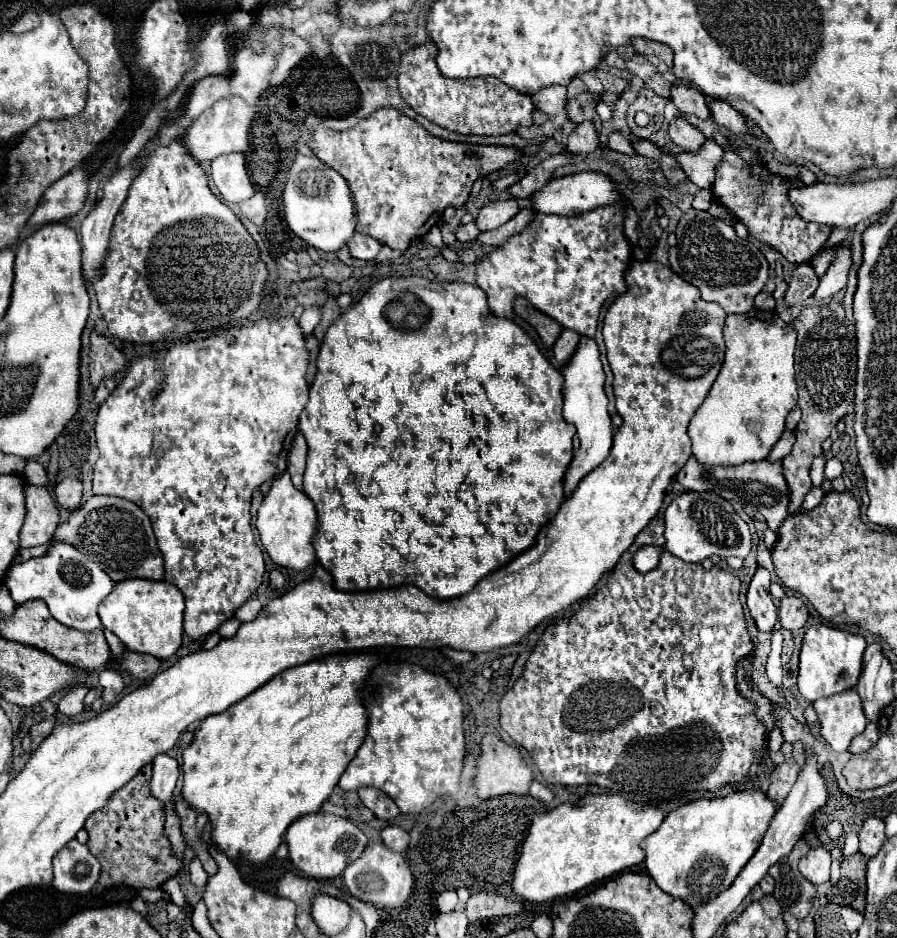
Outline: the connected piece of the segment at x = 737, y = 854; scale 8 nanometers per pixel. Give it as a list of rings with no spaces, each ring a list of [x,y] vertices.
[[[760,789],[730,793],[726,797],[702,797],[668,813],[662,827],[642,841],[646,869],[664,893],[678,897],[690,907],[712,901],[732,885],[762,843],[762,837],[778,811],[778,803]]]

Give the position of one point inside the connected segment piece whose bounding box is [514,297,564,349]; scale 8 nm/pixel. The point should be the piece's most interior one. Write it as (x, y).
(548, 329)

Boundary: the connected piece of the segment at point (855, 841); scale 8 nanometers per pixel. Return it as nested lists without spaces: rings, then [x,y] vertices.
[[[848,833],[844,839],[843,844],[843,855],[850,856],[859,851],[859,838],[858,835],[855,833]]]

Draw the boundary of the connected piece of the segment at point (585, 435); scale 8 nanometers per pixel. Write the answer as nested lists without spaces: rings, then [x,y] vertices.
[[[588,337],[580,339],[576,353],[568,361],[568,365],[562,367],[562,375],[564,375],[564,419],[576,425],[580,439],[580,447],[574,451],[574,457],[564,475],[564,497],[570,497],[572,489],[578,487],[580,479],[584,479],[584,475],[596,469],[602,461],[606,461],[612,447],[612,421],[606,409],[608,399],[604,393],[606,375],[602,371],[600,351],[594,339]]]

